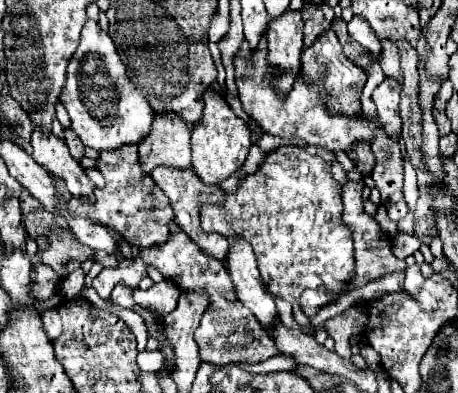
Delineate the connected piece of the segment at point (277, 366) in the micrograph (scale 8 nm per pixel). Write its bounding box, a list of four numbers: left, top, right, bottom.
[236,355,298,371]

